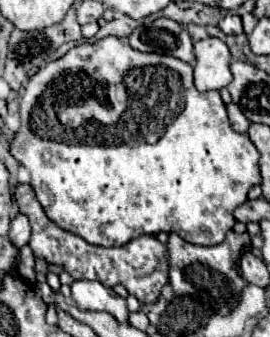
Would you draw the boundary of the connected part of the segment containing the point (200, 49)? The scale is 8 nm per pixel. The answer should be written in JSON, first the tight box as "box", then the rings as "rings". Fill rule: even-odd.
{"box":[194,38,230,92],"rings":[[[204,38],[194,42],[196,66],[194,66],[194,86],[202,92],[220,90],[230,84],[230,52],[228,46],[218,38]]]}

